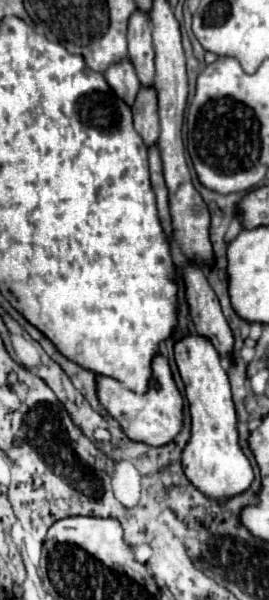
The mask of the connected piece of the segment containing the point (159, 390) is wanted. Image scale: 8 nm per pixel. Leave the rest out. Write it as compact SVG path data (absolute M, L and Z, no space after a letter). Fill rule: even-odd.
M158 354L152 360L152 382L146 394L136 394L120 386L118 380L100 376L98 378L98 398L100 398L100 404L108 410L108 414L122 426L124 434L134 442L142 442L148 446L166 446L184 428L184 398L178 392L168 360L162 354Z

